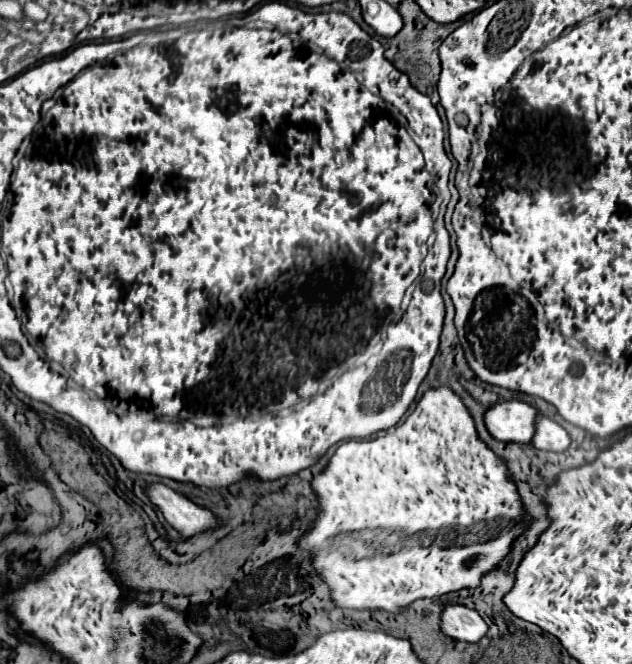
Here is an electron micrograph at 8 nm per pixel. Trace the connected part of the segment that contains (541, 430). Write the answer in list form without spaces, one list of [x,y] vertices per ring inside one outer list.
[[[538,415],[536,423],[534,423],[534,437],[532,437],[532,445],[536,449],[542,451],[554,451],[554,453],[562,453],[568,449],[570,445],[570,435],[566,433],[564,427],[560,427],[556,421]]]

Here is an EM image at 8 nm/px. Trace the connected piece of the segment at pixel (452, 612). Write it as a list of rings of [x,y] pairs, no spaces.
[[[446,605],[440,615],[440,629],[452,639],[478,643],[486,635],[488,625],[474,609],[464,605]]]

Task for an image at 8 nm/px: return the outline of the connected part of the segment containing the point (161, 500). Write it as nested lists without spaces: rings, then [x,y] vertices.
[[[162,483],[146,485],[146,495],[150,503],[162,511],[164,519],[182,537],[192,537],[200,531],[208,531],[216,527],[216,517],[206,507],[192,503],[188,497],[172,491]]]

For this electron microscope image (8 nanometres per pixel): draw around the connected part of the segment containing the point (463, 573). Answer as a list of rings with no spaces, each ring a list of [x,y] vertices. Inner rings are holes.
[[[447,385],[426,391],[404,425],[382,433],[382,437],[374,441],[342,443],[324,473],[314,475],[312,487],[322,511],[314,527],[300,539],[300,547],[314,553],[316,573],[320,573],[332,589],[332,599],[338,607],[398,613],[416,599],[478,587],[482,575],[496,567],[510,551],[512,541],[532,525],[514,481],[506,475],[504,461],[478,439],[470,413]],[[374,529],[384,535],[380,535],[380,539],[356,539],[358,533]],[[358,583],[370,587],[356,589],[354,585]]]

